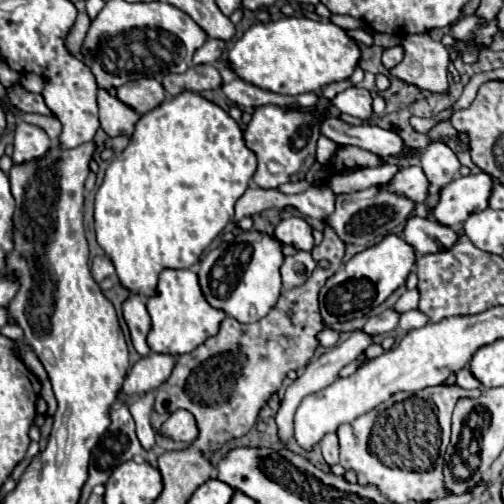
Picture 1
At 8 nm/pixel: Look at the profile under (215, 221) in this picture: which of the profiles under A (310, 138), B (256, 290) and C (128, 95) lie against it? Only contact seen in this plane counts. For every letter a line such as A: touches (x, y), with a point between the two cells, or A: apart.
A: touches (253, 153)
B: touches (203, 254)
C: touches (155, 107)

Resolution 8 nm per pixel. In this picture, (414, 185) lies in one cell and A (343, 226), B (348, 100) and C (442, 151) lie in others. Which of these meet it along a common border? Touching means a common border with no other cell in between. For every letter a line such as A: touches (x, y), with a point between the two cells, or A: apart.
A: touches (401, 195)
B: apart
C: touches (428, 183)

